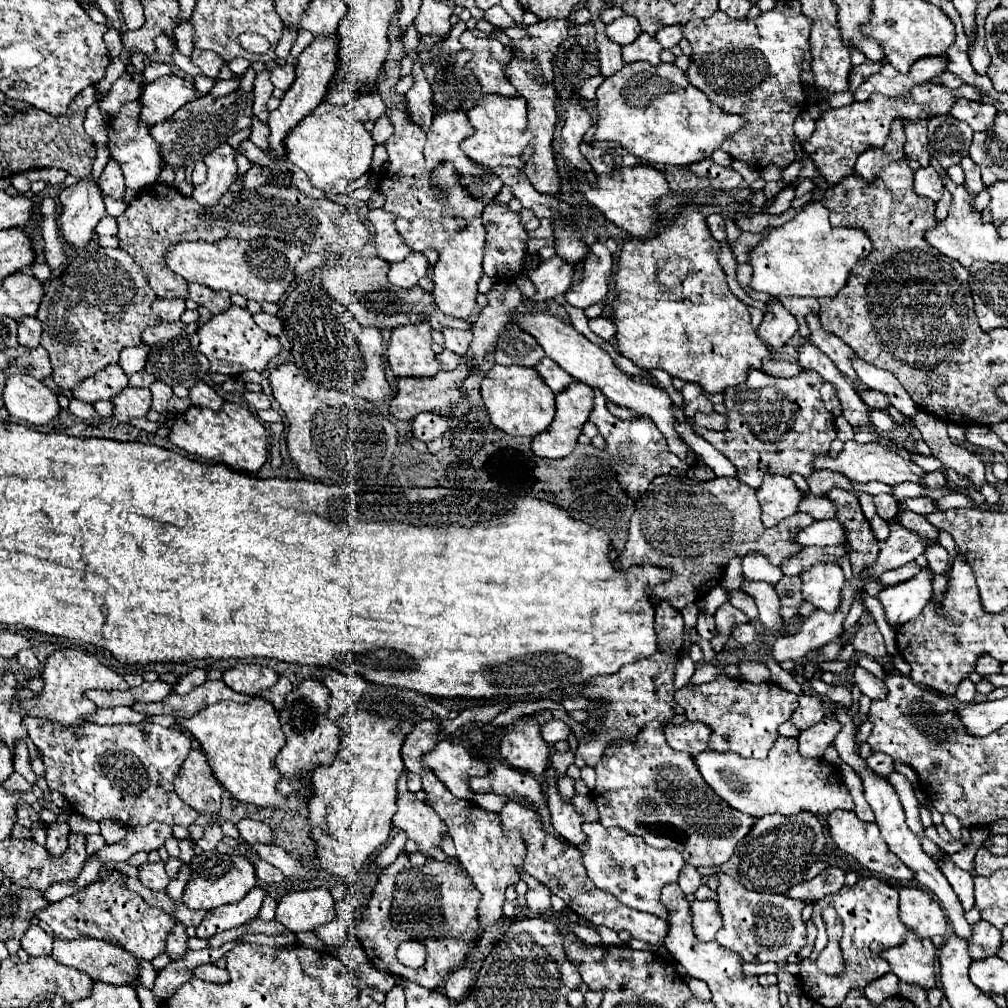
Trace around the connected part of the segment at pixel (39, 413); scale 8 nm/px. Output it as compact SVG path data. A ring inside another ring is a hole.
M10 376L2 396L10 416L36 426L48 424L60 412L56 394L32 376Z

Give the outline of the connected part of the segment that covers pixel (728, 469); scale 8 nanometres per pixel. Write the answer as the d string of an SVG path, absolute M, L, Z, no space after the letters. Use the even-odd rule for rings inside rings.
M678 424L678 434L682 434L684 440L690 442L690 448L702 456L702 462L706 466L710 466L714 470L716 476L728 476L728 478L738 478L736 466L732 466L732 462L718 452L710 442L706 442L704 438L700 438L690 424Z

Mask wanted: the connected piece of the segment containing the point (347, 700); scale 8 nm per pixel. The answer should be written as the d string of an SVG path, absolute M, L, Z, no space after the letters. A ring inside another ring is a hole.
M334 670L328 672L328 676L322 682L330 690L328 718L332 722L342 718L350 708L354 708L368 686L368 682L364 678L346 676L344 672L334 672Z

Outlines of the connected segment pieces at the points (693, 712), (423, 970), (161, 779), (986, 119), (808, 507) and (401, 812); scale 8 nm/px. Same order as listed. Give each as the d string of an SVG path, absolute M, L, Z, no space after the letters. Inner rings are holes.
M728 678L700 684L694 688L680 688L676 692L676 702L684 708L688 720L698 720L712 728L712 750L730 750L744 758L766 758L768 750L774 746L774 740L778 738L778 726L786 722L790 714L798 708L798 696L782 690L774 682L752 684Z
M400 854L382 870L364 920L354 924L350 930L352 936L362 942L368 962L376 970L390 972L404 980L422 984L424 988L438 988L450 972L458 970L466 962L468 952L482 938L478 902L480 892L474 888L466 870L432 858L428 858L424 866L412 868L408 858ZM406 940L420 940L424 944L424 966L414 970L398 962L398 946Z
M24 718L24 728L32 742L40 748L42 762L46 766L46 780L50 790L58 790L66 796L68 804L82 816L90 820L120 820L124 826L142 826L154 822L164 822L164 824L180 824L188 828L196 820L196 812L186 806L178 794L174 792L174 778L176 772L186 760L192 740L176 732L172 728L164 728L152 722L144 724L118 724L118 726L98 726L98 724L88 724L88 726L74 726L66 728L60 724L54 724L50 720L42 718Z
M958 98L956 104L952 106L950 114L956 120L966 122L974 132L982 132L982 130L994 126L998 110L994 108L994 104L982 104L982 102L972 102L972 100L966 100L966 98Z
M806 494L800 500L798 506L802 512L810 514L814 520L830 520L838 516L838 508L834 508L834 502L828 496L814 496L814 494Z
M414 794L398 796L398 812L392 818L392 824L408 834L418 844L422 854L430 854L434 848L442 848L442 838L448 836L446 824L438 814L424 802L416 800Z

